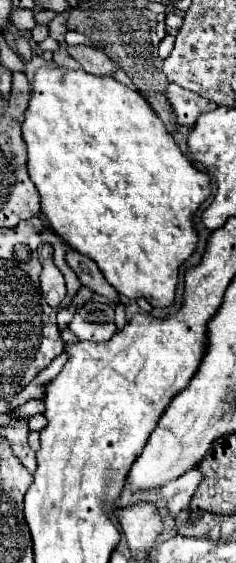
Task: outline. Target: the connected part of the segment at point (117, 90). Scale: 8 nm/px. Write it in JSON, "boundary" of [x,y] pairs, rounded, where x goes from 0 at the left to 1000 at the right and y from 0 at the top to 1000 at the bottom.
{"boundary":[[[174,119],[140,133],[140,162],[123,169],[123,190],[106,197],[106,211],[81,215],[89,233],[97,233],[97,250],[114,258],[114,304],[131,321],[148,325],[165,350],[174,350],[174,382],[208,393],[208,403],[318,446],[343,453],[386,456],[445,496],[530,528],[581,531],[614,528],[631,531],[640,542],[657,545],[708,545],[742,531],[742,510],[750,510],[750,492],[758,492],[758,471],[826,446],[835,435],[835,414],[818,407],[818,382],[843,371],[843,364],[894,346],[894,329],[886,329],[886,311],[835,304],[801,282],[758,268],[742,258],[733,243],[708,236],[691,215],[648,201],[631,183],[555,155],[487,144],[479,137],[411,137],[411,133],[369,133],[360,126],[335,123],[284,123],[284,119]]]}

